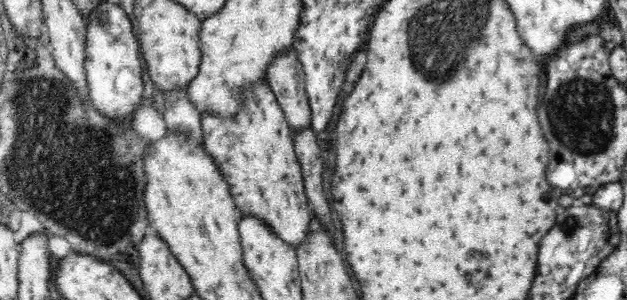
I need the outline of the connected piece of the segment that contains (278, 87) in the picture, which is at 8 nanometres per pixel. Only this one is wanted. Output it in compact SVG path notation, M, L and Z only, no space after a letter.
M293 46L271 58L266 78L292 132L311 127L311 109L304 86L305 73Z

